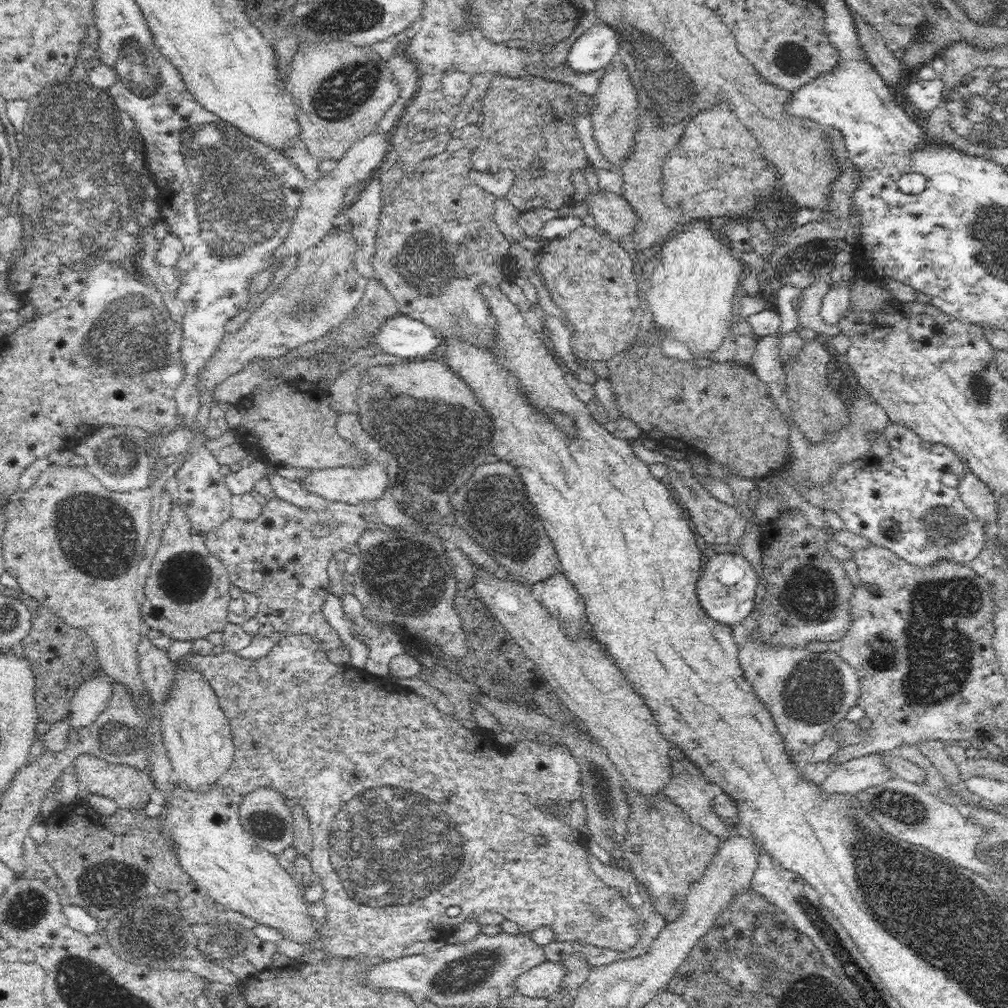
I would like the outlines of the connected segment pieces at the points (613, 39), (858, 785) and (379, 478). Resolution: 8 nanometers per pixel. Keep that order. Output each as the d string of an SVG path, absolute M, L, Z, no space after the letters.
M597 21L571 45L565 64L576 73L607 68L618 57L619 34L605 22Z
M883 753L867 754L836 766L821 782L821 791L856 795L859 790L886 782L890 776L892 774L885 766Z
M382 459L366 463L363 467L336 467L311 469L303 479L296 480L309 492L328 499L332 504L337 501L357 505L360 502L376 501L388 486L388 475Z

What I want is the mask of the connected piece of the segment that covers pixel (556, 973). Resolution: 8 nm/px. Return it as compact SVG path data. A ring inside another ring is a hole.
M544 961L516 977L516 993L532 998L547 998L559 988L566 976L566 967L558 961Z

